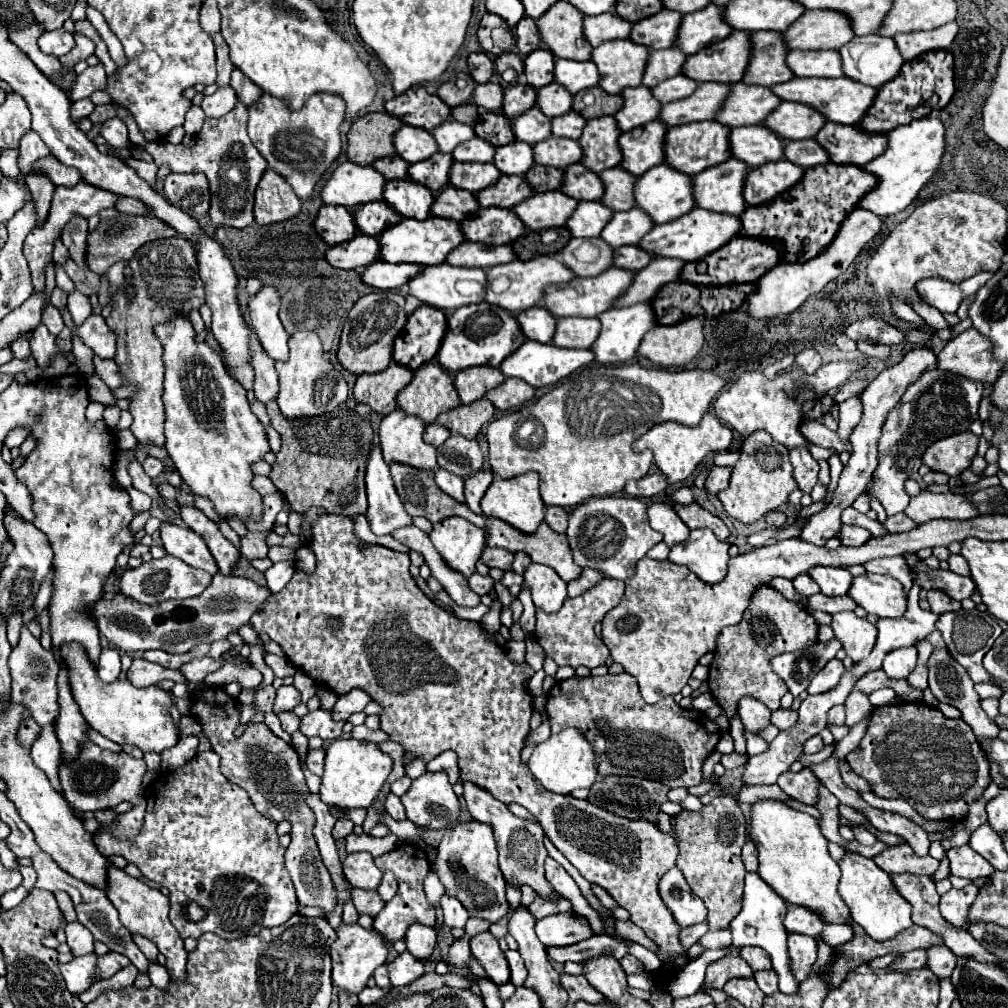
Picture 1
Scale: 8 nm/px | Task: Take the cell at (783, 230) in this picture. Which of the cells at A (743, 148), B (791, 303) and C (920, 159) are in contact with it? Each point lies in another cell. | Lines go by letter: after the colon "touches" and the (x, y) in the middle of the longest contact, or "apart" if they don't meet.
A: apart
B: touches (825, 247)
C: touches (872, 188)

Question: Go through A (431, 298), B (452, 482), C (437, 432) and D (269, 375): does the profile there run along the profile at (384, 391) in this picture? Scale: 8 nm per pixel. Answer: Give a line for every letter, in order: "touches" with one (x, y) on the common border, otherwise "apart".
A: apart
B: apart
C: apart
D: apart

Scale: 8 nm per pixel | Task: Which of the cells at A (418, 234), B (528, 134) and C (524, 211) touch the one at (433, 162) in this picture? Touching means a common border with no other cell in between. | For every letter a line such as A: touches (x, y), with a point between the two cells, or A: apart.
A: apart
B: apart
C: apart

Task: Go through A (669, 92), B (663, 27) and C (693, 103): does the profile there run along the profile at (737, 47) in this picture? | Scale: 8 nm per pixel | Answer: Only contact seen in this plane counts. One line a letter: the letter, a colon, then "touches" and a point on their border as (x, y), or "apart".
A: touches (689, 77)
B: apart
C: touches (715, 81)

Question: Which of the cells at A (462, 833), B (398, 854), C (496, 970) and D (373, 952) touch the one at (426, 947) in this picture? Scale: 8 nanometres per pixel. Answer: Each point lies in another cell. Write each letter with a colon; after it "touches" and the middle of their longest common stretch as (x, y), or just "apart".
A: apart
B: touches (417, 922)
C: apart
D: apart

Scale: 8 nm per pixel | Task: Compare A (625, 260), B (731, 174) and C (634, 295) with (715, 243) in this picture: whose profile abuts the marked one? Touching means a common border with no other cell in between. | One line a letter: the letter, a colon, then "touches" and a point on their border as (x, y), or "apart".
A: touches (645, 250)
B: touches (716, 212)
C: touches (670, 257)

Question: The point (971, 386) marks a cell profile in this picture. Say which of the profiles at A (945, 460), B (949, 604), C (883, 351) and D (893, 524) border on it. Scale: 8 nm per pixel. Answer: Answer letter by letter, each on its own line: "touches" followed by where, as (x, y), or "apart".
A: touches (937, 439)
B: apart
C: apart
D: touches (895, 514)

